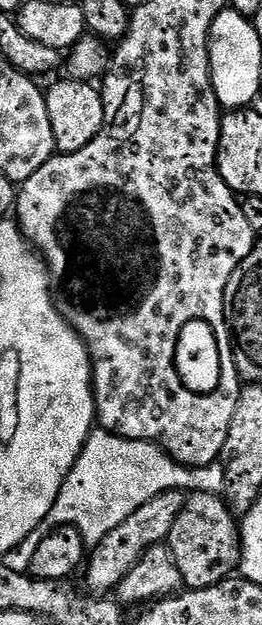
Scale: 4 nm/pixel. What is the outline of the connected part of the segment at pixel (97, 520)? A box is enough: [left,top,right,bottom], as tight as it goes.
[42,428,207,548]

